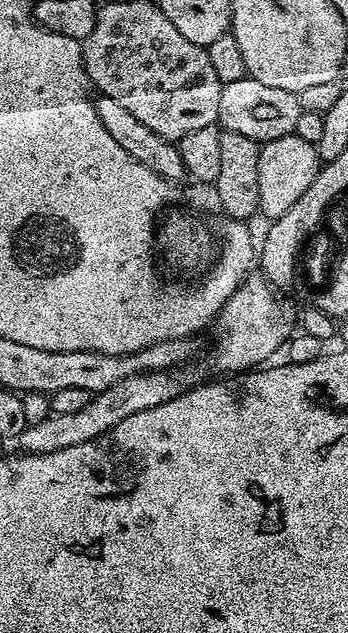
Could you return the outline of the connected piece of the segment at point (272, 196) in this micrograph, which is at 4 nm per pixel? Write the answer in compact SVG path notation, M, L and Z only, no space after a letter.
M295 133L277 136L277 140L269 140L259 147L259 159L257 160L257 192L259 193L260 215L264 214L267 220L274 220L285 216L285 211L296 202L304 192L313 184L313 180L321 169L321 159L319 157L318 145L309 140L301 140L301 136Z

